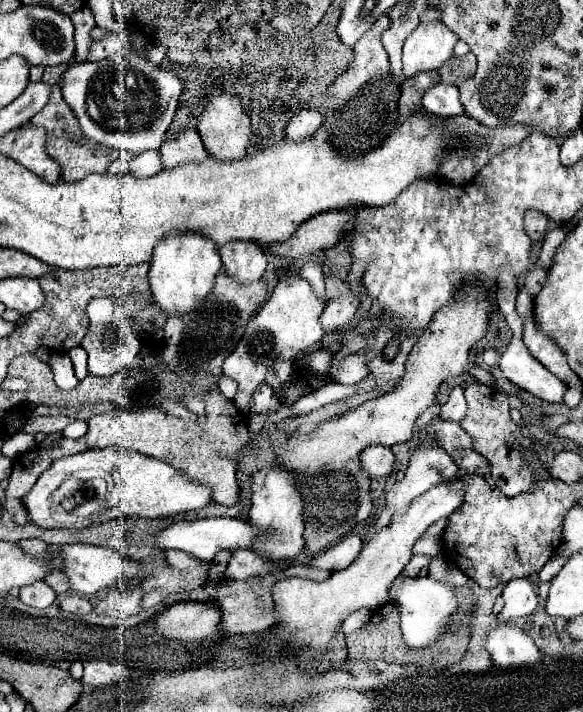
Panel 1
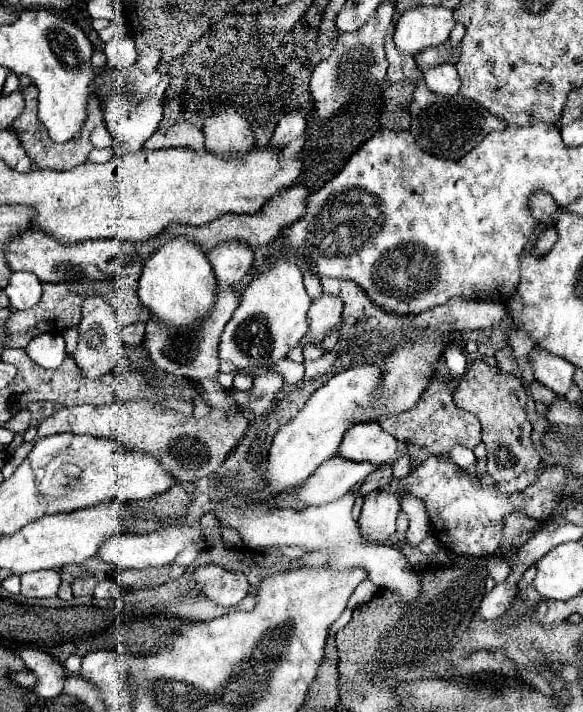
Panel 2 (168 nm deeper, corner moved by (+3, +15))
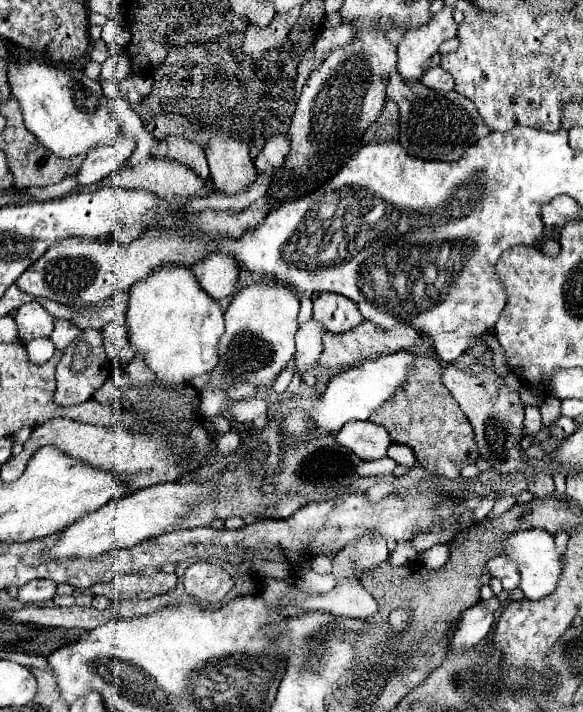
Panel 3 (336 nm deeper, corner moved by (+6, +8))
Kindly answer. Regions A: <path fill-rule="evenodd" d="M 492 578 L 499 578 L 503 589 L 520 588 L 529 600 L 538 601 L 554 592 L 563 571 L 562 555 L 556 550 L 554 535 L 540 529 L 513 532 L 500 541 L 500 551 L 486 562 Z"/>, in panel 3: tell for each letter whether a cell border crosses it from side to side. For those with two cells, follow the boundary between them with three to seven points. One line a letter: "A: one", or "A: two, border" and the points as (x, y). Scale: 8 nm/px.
A: two, border (499, 554), (509, 557), (515, 563), (519, 575), (518, 587)

